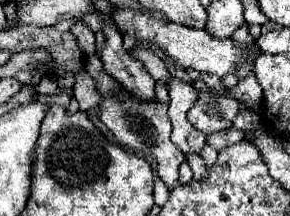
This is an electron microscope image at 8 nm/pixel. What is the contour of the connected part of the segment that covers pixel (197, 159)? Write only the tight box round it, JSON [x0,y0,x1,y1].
[188,154,207,181]

